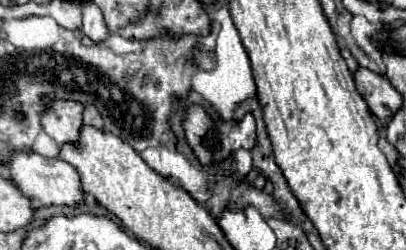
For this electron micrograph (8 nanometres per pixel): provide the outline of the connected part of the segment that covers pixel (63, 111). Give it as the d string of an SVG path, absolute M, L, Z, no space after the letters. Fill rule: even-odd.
M54 102L52 108L42 118L44 132L62 148L64 144L78 144L80 142L80 126L84 108L76 102Z

